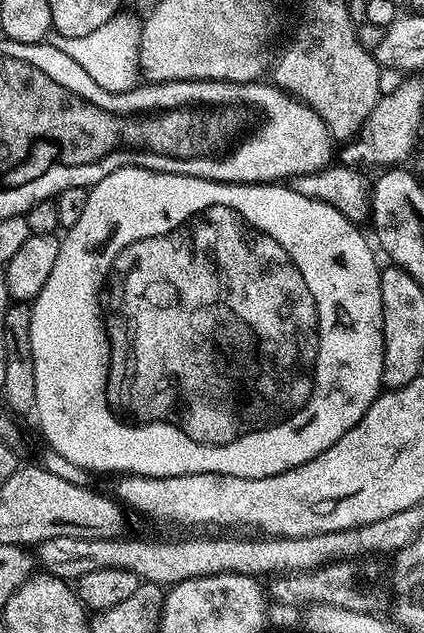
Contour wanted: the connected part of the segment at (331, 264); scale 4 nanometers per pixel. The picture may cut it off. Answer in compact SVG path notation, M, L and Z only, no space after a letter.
M120 168L107 178L103 178L98 184L89 188L87 207L79 222L71 226L60 237L59 258L55 258L55 266L51 266L51 275L47 278L47 286L32 301L31 307L31 354L35 366L35 398L37 407L35 417L41 423L41 432L45 435L48 447L54 452L63 454L75 466L83 466L94 474L100 472L121 472L117 474L132 474L134 476L182 476L183 474L199 474L200 472L214 472L215 474L231 474L235 478L267 478L271 474L283 474L303 462L311 462L323 450L327 450L351 426L367 414L367 410L373 401L381 395L383 385L383 306L381 305L381 268L365 241L362 229L353 224L335 206L327 206L327 202L315 202L315 198L303 198L291 186L281 182L271 184L220 184L218 180L204 180L194 176L180 176L170 172L152 172L146 168Z

